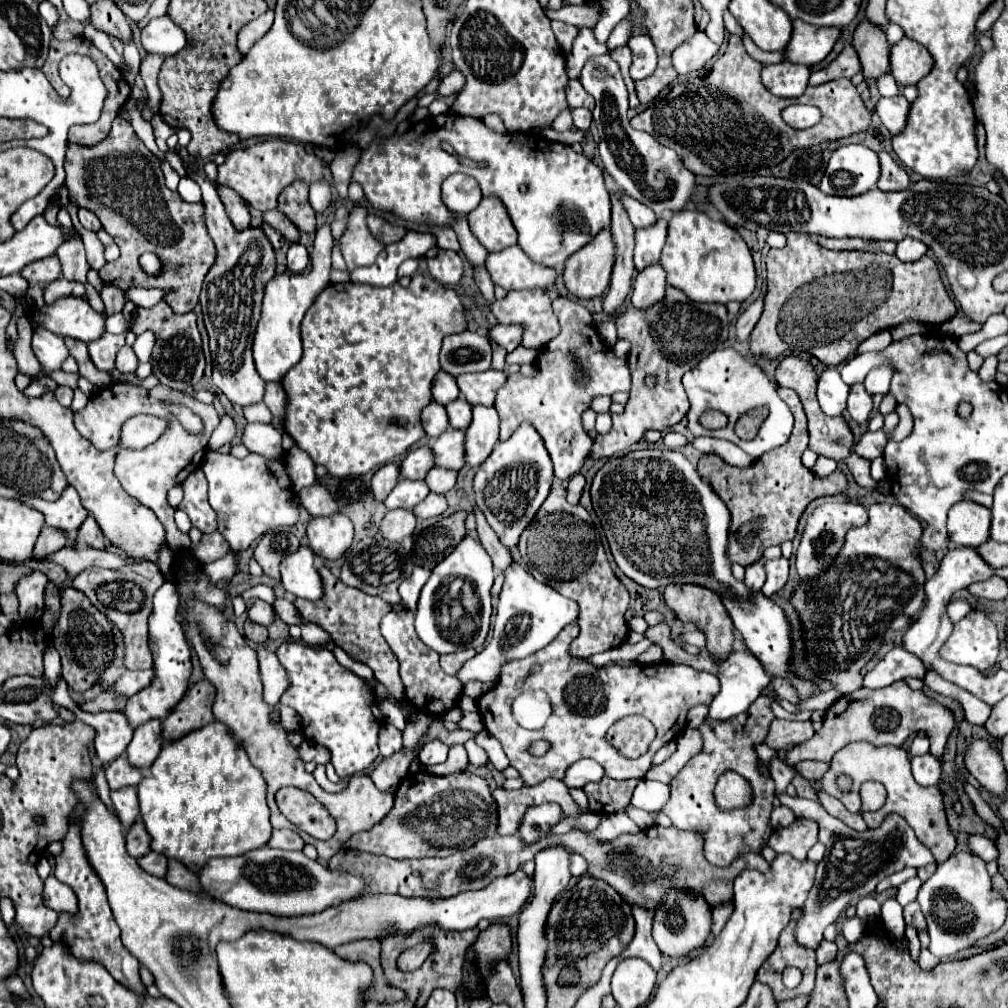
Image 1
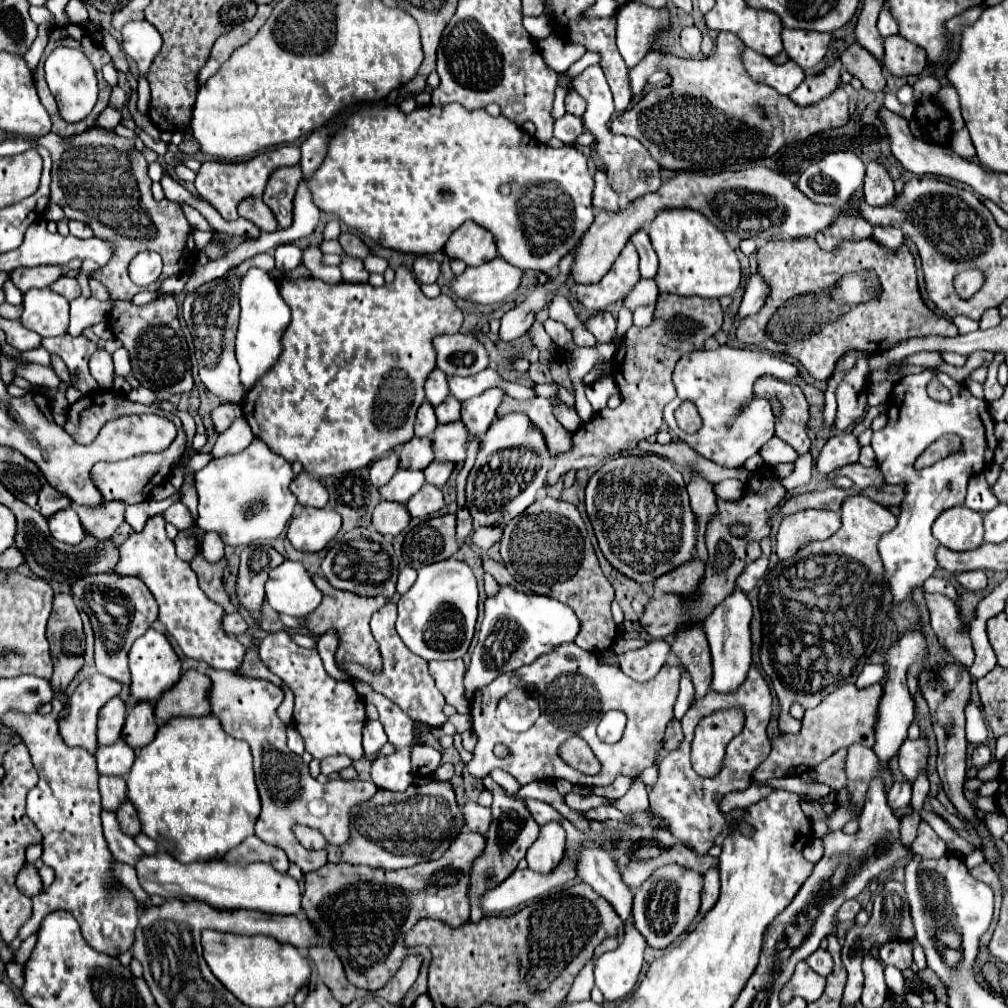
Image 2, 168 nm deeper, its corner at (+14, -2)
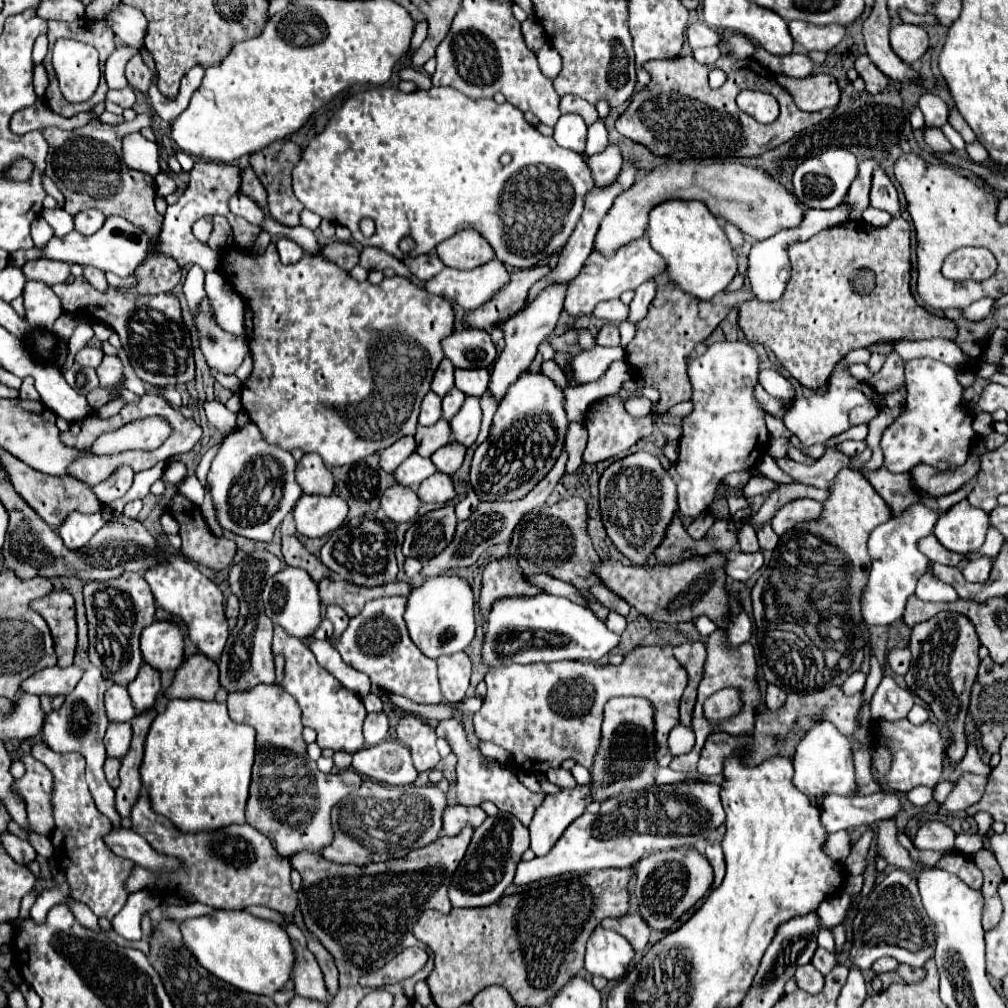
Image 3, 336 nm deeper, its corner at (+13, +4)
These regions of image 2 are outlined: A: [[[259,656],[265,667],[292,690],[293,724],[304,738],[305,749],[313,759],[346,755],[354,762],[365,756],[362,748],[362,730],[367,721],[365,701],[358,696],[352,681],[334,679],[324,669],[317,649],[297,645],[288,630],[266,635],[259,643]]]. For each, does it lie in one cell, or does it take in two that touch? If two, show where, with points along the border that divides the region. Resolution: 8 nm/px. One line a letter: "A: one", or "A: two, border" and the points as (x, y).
A: one

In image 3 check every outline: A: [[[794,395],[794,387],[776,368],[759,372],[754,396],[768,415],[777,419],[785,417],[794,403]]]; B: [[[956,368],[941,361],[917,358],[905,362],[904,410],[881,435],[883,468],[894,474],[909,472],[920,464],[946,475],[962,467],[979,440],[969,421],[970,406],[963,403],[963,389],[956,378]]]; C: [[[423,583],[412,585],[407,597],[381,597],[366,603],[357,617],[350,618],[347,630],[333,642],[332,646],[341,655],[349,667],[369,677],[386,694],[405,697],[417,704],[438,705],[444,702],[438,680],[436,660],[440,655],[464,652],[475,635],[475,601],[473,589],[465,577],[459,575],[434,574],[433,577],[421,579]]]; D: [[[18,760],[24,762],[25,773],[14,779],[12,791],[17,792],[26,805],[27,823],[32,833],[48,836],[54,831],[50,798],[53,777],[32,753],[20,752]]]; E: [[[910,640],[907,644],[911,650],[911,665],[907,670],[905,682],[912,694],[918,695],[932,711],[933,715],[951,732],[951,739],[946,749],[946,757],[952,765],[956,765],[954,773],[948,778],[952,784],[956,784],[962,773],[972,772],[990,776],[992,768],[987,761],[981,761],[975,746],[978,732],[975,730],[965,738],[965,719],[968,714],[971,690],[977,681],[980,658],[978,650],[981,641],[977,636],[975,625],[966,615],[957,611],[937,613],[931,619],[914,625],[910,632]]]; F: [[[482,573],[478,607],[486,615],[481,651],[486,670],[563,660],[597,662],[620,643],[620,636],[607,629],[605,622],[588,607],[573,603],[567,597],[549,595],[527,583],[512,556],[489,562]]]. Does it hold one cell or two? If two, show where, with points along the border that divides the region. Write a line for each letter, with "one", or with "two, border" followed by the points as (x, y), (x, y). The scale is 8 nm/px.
A: two, border (757, 382), (774, 396), (793, 398)
B: one
C: two, border (406, 597), (402, 617), (408, 636), (421, 651), (435, 660)
D: one
E: two, border (966, 738), (965, 752), (955, 764)
F: two, border (541, 593), (501, 596), (490, 606), (487, 614)

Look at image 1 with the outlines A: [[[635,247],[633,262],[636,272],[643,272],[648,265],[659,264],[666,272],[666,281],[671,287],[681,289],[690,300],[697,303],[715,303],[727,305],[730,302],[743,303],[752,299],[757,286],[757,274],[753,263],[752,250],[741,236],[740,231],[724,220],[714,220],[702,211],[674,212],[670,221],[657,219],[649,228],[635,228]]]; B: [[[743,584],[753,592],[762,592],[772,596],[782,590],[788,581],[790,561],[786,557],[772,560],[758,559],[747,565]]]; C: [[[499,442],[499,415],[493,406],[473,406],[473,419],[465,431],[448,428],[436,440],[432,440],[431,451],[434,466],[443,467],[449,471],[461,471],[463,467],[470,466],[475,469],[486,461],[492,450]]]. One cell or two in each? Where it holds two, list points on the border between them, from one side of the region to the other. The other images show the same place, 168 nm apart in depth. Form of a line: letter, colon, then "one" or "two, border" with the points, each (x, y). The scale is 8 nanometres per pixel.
A: two, border (669, 222), (667, 224), (666, 238), (658, 258), (659, 263)
B: two, border (765, 560), (765, 581), (760, 590)
C: two, border (465, 431), (463, 440), (463, 459), (465, 465)

